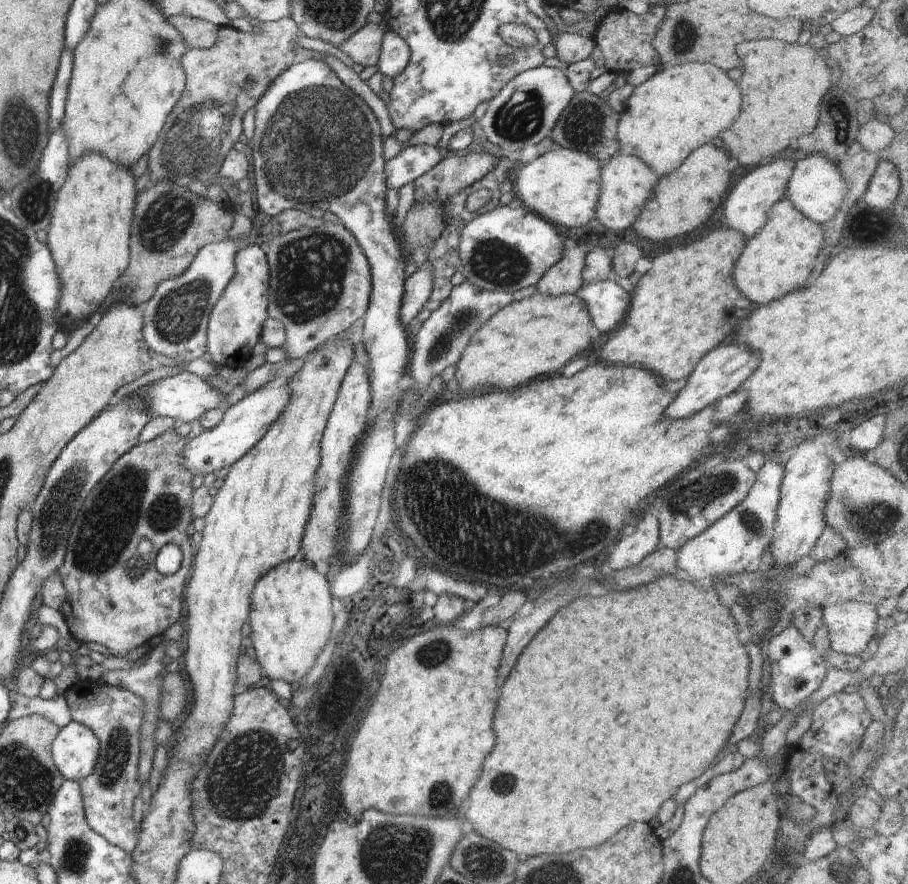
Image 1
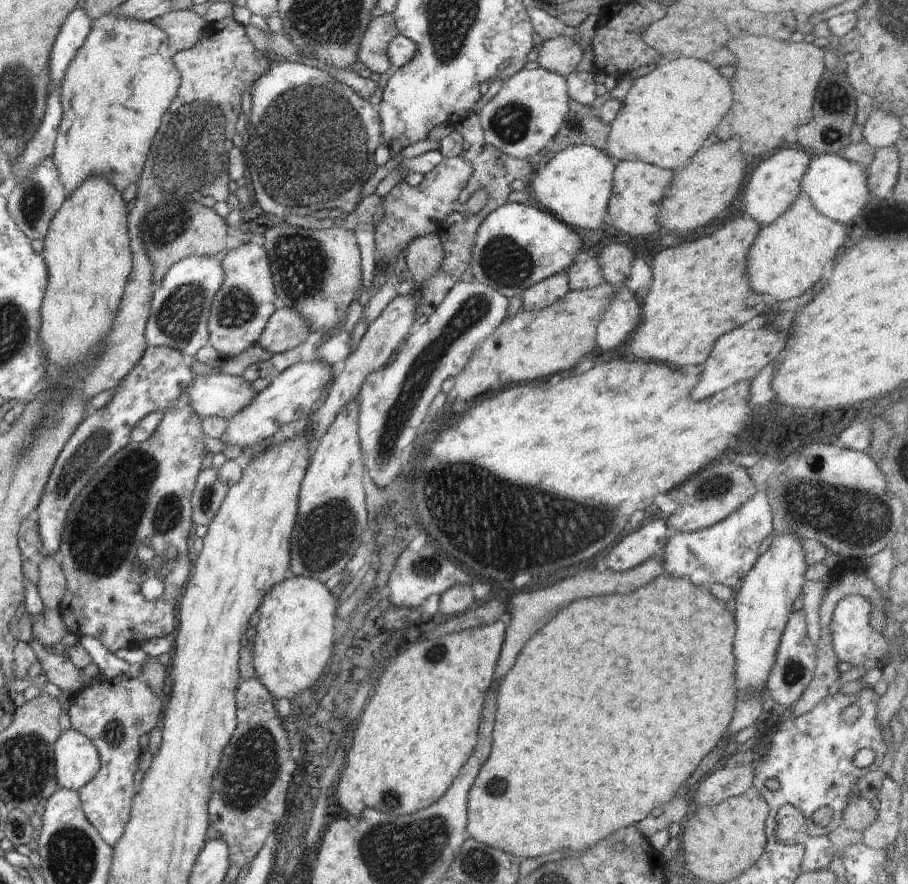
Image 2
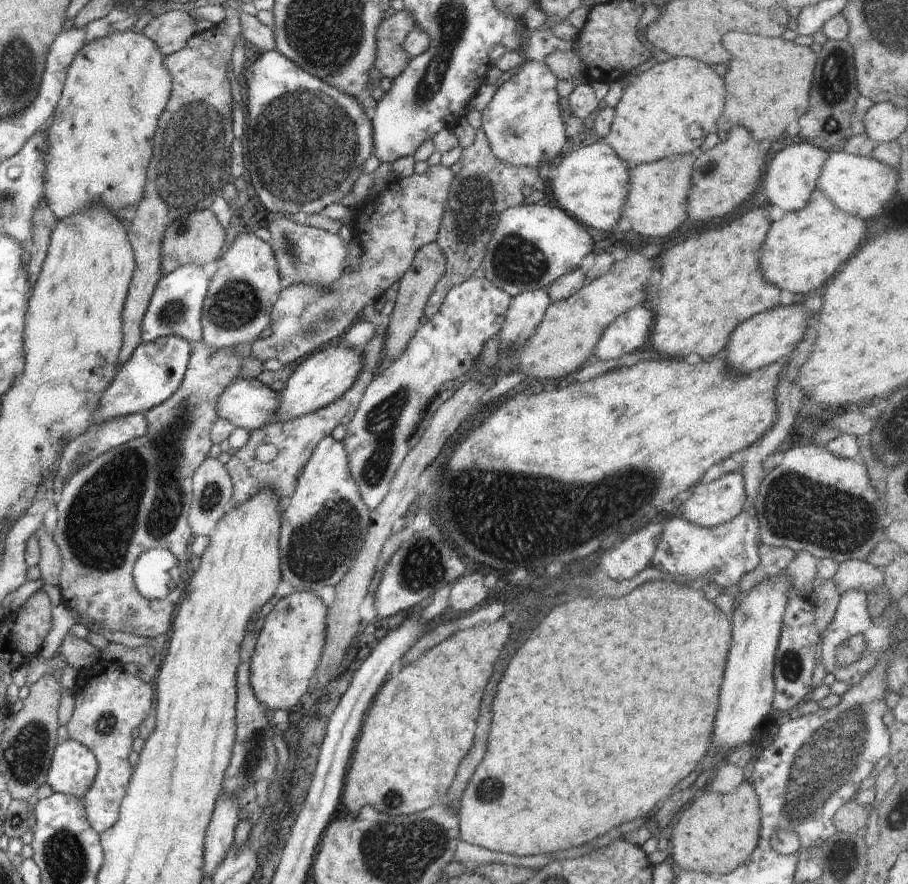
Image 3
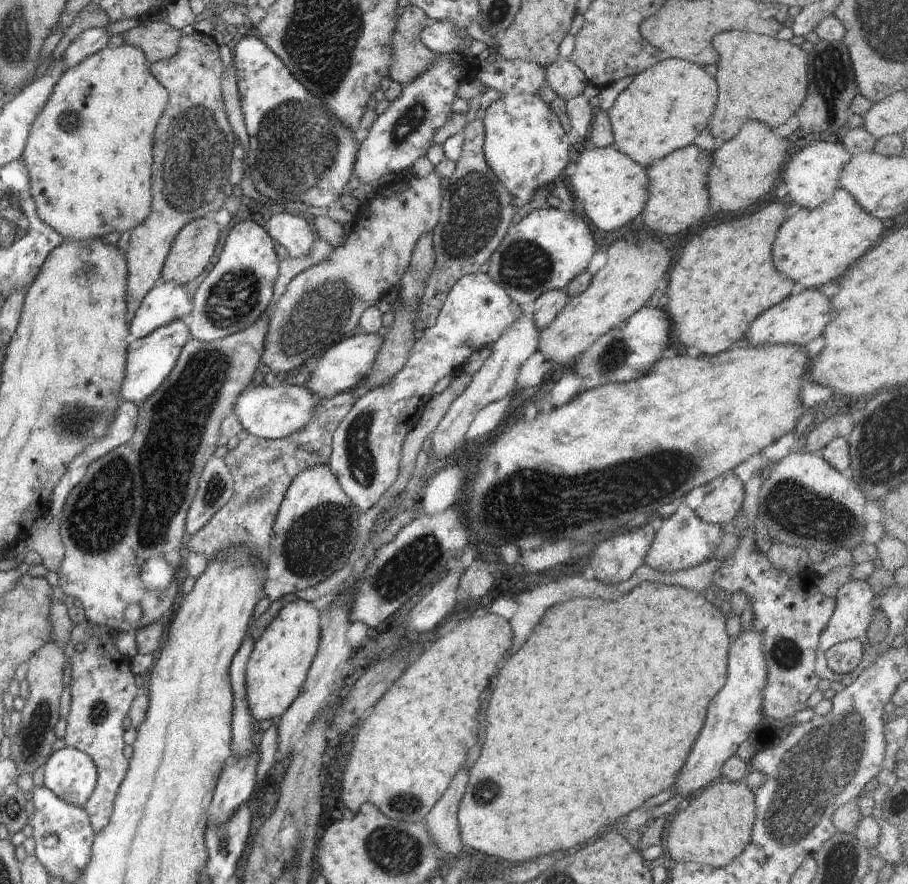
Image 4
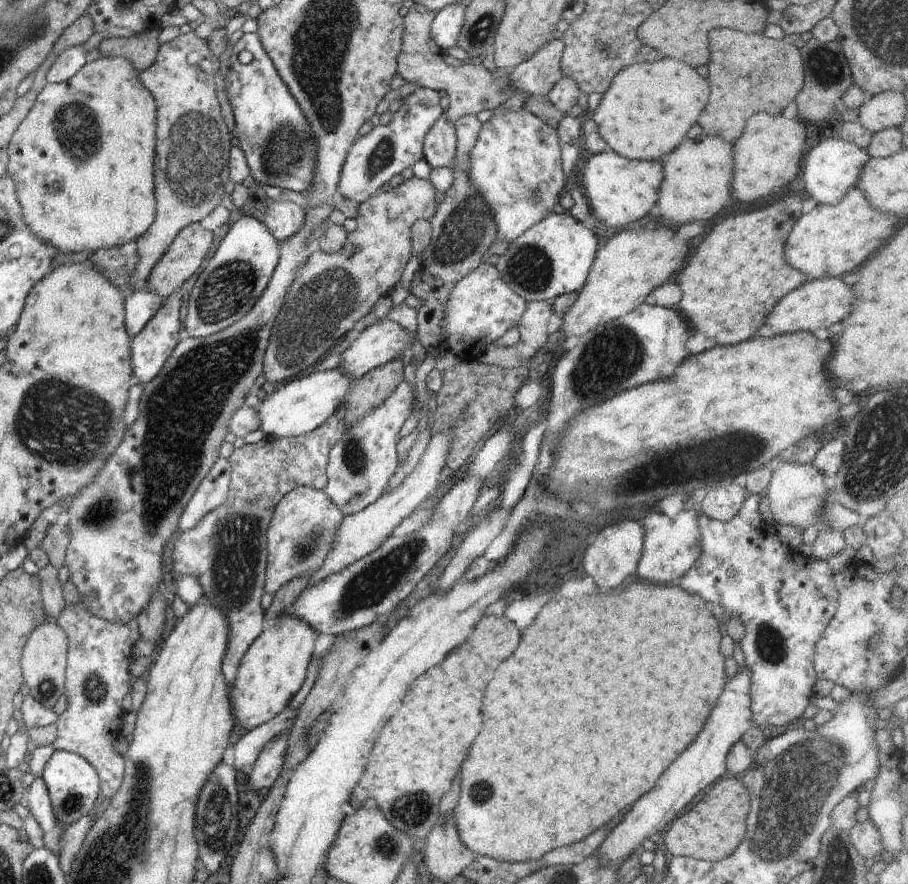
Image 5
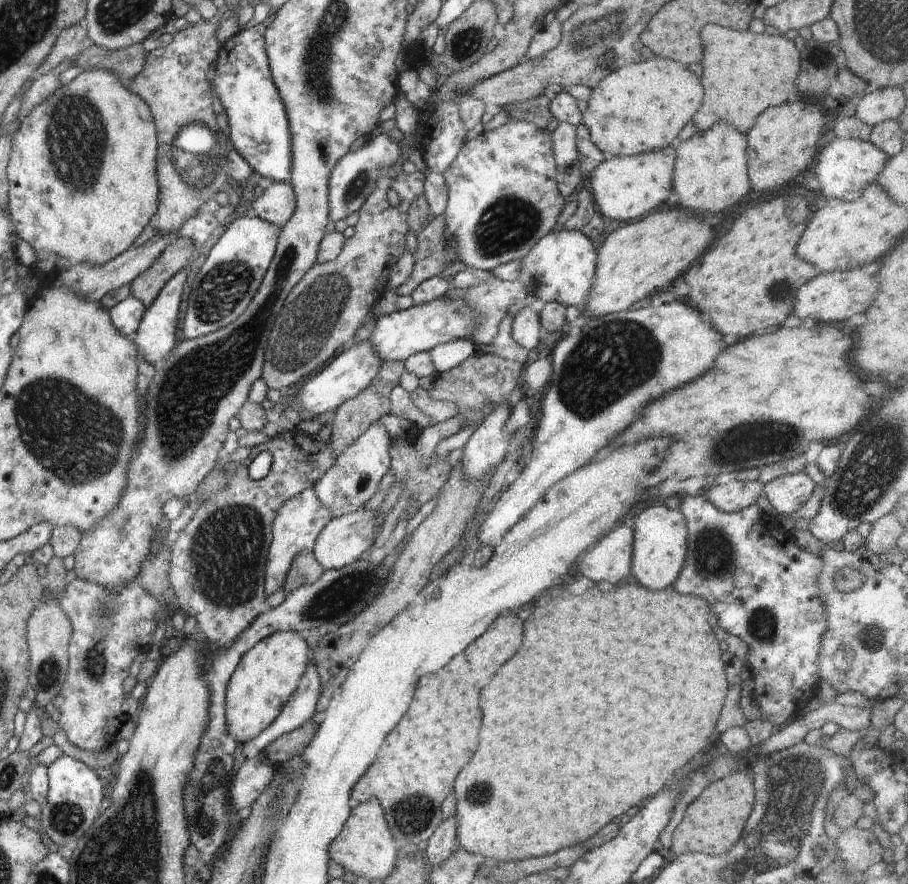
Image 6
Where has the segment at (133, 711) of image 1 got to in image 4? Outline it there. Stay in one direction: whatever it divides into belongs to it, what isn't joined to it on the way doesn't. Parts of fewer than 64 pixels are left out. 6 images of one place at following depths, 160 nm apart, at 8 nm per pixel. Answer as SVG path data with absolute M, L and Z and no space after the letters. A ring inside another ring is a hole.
M85 619L73 624L68 642L62 645L65 657L70 662L72 676L71 704L66 718L64 742L66 746L86 753L96 765L97 785L83 806L95 834L108 824L119 786L128 772L129 760L122 753L126 745L122 738L125 732L122 721L129 714L134 697L141 691L136 686L135 674L130 670L130 658L119 652L112 641L115 633L104 625L93 627ZM78 644L84 646L82 652L76 650Z

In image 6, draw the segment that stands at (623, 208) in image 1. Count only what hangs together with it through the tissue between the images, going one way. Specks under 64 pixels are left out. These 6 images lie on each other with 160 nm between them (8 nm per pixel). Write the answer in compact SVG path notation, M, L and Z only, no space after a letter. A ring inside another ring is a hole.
M718 122L708 132L697 132L680 142L674 168L672 182L673 190L678 194L678 205L690 210L726 211L752 190L748 172L747 136L740 134L728 122Z

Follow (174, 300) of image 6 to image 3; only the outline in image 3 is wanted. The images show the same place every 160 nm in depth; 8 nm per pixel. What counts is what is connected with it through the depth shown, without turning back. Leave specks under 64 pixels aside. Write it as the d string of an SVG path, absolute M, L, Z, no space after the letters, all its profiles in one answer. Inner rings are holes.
M172 335L157 338L154 342L141 342L132 351L130 358L119 366L115 379L105 390L99 408L94 412L95 423L119 416L143 413L167 401L184 378L190 353L191 344L181 336Z

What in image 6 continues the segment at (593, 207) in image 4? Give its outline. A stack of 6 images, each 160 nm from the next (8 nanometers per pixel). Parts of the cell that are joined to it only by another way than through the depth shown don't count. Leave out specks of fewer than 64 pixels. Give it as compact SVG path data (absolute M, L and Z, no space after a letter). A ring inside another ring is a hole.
M663 148L629 157L613 157L598 163L590 173L590 188L597 210L607 222L614 220L614 224L619 225L636 221L651 211L664 207L673 191L675 160L674 150Z

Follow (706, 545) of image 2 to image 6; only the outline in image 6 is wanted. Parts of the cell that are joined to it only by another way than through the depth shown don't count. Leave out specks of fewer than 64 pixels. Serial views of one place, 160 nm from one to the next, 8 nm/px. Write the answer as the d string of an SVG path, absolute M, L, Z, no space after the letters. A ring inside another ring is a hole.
M650 507L636 515L631 522L633 549L631 573L644 588L657 591L673 586L682 570L687 553L687 528L684 515L679 509Z

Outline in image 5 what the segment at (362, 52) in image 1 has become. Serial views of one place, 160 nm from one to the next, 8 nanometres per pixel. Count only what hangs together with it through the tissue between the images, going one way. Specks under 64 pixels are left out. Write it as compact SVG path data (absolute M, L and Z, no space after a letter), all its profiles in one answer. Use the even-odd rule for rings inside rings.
M414 4L403 18L405 33L401 42L401 51L397 56L397 72L406 82L415 82L423 88L433 91L445 90L449 97L449 110L445 117L455 125L464 115L477 115L482 110L496 110L514 96L517 89L507 71L488 71L479 61L459 67L449 66L442 59L442 49L432 40L431 24L435 14L424 5Z

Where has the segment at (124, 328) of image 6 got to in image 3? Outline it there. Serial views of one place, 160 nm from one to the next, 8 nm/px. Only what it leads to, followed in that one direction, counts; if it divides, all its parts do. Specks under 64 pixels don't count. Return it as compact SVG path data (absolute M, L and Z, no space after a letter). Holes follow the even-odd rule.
M184 265L163 275L157 282L142 319L141 342L154 342L157 338L176 335L188 341L191 350L196 343L202 343L201 310L209 284L210 278L198 265Z

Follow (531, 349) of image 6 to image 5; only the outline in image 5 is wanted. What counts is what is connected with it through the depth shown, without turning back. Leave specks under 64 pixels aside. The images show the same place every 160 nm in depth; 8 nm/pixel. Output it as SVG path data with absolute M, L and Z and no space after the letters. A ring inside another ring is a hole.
M551 301L529 303L516 326L520 333L520 341L539 351L548 342L546 325L552 313Z

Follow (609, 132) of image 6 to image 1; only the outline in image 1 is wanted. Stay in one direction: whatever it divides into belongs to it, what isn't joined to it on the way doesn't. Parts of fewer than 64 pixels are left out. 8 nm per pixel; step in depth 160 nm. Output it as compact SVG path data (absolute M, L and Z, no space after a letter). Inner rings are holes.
M690 62L672 68L659 67L647 82L634 87L617 125L619 155L640 158L659 177L670 175L692 150L714 140L740 114L738 86L720 68Z

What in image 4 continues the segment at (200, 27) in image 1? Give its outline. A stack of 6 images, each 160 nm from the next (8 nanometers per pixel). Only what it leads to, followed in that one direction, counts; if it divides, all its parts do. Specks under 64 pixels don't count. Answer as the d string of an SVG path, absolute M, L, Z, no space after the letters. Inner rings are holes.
M144 19L122 35L124 44L139 48L144 53L148 64L151 64L176 54L182 32L170 26L166 20Z

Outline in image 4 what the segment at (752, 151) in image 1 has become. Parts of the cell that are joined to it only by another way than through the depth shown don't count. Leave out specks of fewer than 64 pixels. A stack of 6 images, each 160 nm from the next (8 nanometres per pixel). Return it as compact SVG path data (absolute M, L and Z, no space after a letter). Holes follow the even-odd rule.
M722 32L712 40L712 44L722 58L720 72L716 76L720 92L716 110L710 118L710 132L714 138L732 140L746 120L764 122L774 130L800 108L807 95L809 65L806 64L808 62L806 54L798 46L747 32ZM722 104L724 104L724 118L722 118ZM722 126L724 126L724 136L722 136Z

